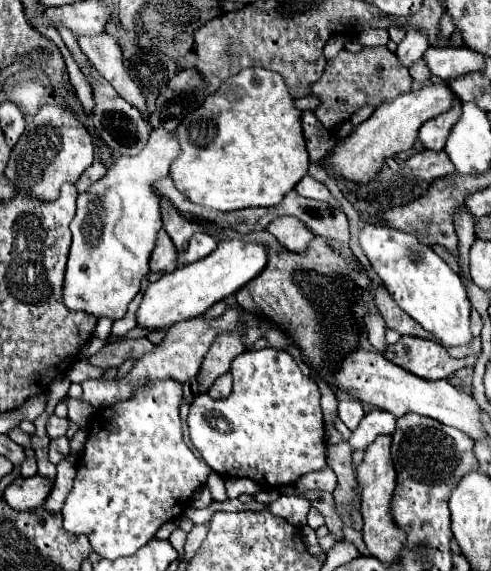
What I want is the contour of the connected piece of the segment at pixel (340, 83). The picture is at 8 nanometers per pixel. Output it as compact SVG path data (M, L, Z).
M364 47L356 53L342 49L334 59L326 63L322 77L312 83L310 95L320 99L320 105L314 109L316 119L328 129L334 131L338 125L348 121L354 111L364 105L378 107L388 99L398 97L412 89L412 77L408 67L404 67L398 57L388 47Z

